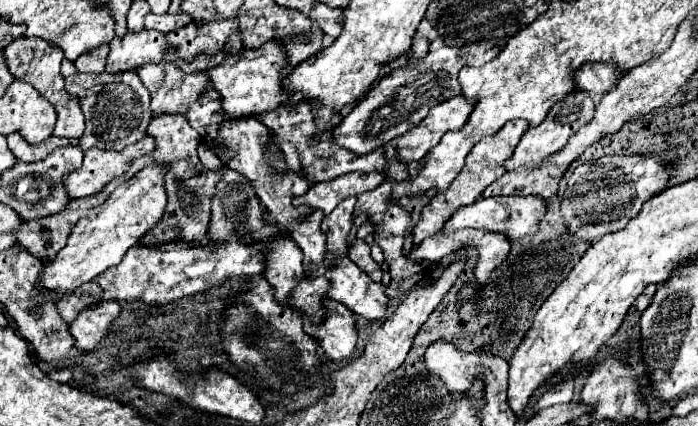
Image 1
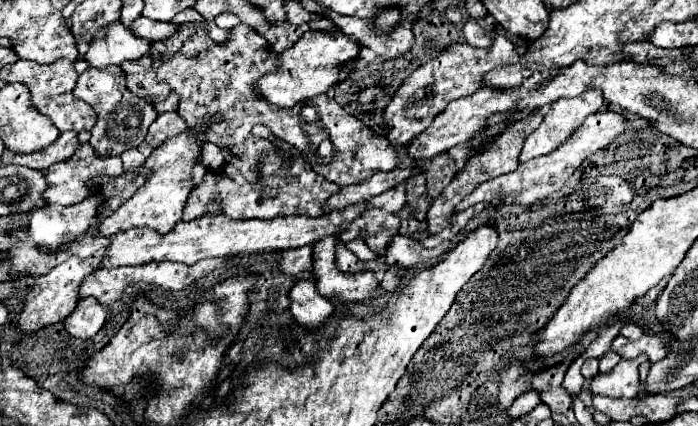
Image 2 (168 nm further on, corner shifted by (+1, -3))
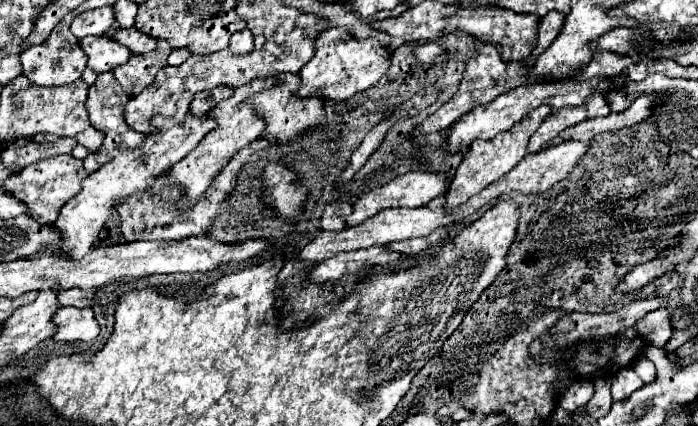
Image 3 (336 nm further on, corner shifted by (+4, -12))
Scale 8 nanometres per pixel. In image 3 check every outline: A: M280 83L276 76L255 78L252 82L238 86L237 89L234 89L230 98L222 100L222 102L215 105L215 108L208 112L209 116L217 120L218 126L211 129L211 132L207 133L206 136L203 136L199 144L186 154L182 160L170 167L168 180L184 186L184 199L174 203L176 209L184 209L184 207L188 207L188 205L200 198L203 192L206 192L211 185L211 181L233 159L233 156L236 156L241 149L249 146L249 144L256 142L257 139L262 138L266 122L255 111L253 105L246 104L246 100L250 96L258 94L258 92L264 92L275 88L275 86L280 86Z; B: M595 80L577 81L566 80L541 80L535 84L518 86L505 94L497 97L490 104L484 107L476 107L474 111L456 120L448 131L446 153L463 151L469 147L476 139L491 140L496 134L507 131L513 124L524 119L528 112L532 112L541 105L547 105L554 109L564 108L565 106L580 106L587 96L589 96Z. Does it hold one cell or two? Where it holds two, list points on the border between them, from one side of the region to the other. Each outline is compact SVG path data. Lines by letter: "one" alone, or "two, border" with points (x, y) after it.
A: one
B: one

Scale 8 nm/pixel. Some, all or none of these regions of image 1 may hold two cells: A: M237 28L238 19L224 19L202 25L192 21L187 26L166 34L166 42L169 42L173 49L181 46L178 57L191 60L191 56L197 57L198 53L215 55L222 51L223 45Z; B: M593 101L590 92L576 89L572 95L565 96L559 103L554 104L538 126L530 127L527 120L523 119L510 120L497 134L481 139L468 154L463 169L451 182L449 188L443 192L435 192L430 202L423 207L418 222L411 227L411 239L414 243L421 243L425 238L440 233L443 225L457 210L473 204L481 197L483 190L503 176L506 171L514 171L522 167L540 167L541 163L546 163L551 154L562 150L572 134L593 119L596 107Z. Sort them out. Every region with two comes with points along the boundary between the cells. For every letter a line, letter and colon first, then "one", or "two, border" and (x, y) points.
A: one
B: two, border (530, 127), (520, 137), (514, 150), (503, 163), (506, 170)

